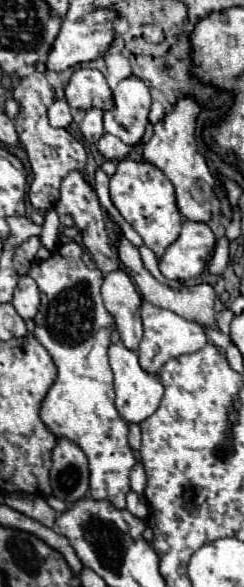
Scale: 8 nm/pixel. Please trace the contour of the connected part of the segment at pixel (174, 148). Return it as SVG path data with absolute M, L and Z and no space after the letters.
M193 96L177 98L173 110L165 112L165 118L155 124L155 134L145 144L143 158L145 162L151 162L159 170L163 170L165 176L173 182L175 192L177 192L179 210L187 220L209 222L211 220L211 200L215 198L215 178L211 176L211 170L205 158L201 156L197 140L195 140L199 112L201 112L201 104Z

